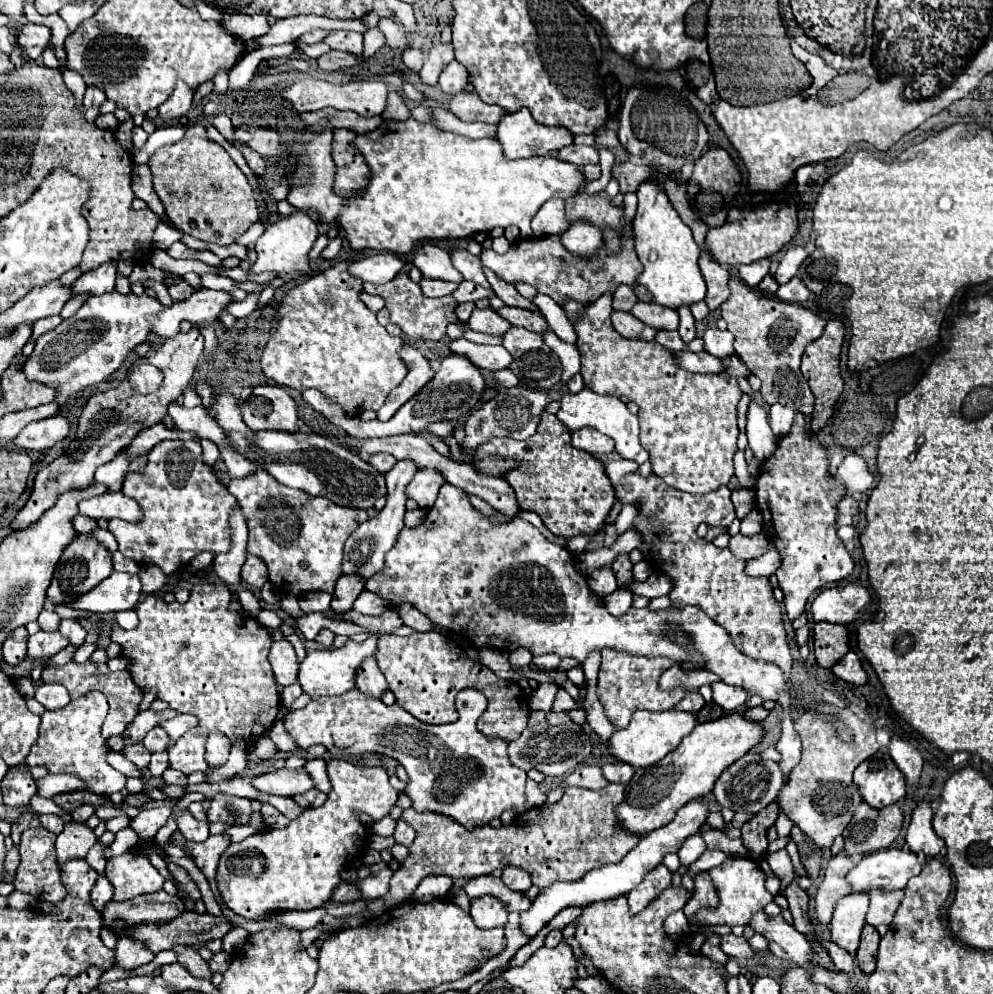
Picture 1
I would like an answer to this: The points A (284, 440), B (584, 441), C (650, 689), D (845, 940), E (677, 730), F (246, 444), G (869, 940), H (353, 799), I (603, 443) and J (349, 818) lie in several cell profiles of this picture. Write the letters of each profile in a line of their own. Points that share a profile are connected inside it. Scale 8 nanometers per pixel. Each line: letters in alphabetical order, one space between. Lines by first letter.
A F
B I
C
D
E
G
H J

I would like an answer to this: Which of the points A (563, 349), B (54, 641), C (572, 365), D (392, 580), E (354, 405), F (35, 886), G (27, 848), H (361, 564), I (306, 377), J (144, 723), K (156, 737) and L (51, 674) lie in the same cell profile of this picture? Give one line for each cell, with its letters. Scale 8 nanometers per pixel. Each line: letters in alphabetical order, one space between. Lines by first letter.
A C
B
D
E I
F G
H
J
K
L

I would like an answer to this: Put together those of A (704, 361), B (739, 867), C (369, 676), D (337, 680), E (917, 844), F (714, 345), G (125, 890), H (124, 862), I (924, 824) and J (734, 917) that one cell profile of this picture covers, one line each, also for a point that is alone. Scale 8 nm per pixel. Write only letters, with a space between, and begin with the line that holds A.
A
B J
C
D
E I
F
G H

